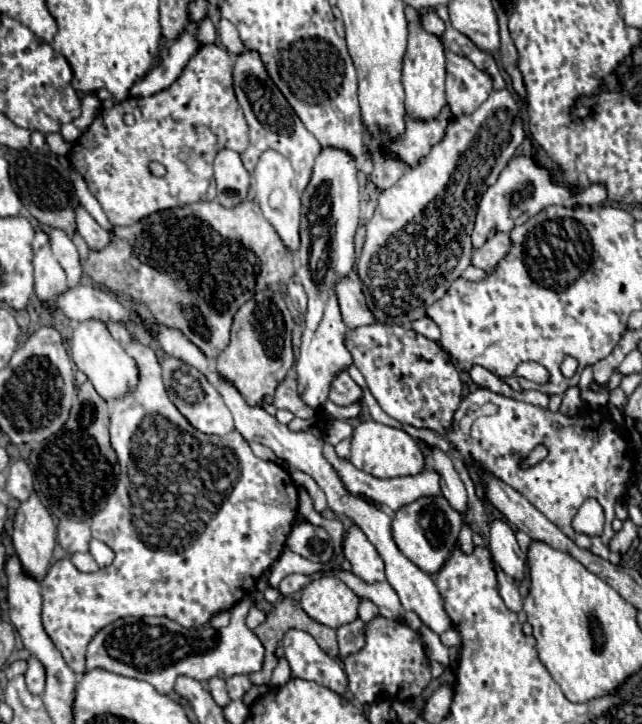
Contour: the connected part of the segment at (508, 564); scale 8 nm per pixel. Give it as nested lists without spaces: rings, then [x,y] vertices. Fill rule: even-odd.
[[[493,520],[489,524],[489,550],[495,564],[511,576],[515,582],[523,578],[525,568],[525,552],[521,552],[515,532],[505,520]]]

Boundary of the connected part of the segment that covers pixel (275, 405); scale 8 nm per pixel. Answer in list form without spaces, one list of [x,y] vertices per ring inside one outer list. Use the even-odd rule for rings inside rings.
[[[285,378],[273,396],[273,402],[263,402],[261,408],[265,408],[269,414],[275,414],[279,408],[291,410],[299,418],[311,418],[317,414],[317,410],[305,406],[297,394],[297,380],[295,378]]]

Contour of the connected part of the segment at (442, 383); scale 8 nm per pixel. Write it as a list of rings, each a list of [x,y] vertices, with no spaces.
[[[373,322],[349,330],[345,346],[353,356],[353,364],[365,376],[367,388],[389,416],[415,428],[433,430],[441,438],[447,436],[463,398],[463,382],[451,356],[437,342],[403,326]]]

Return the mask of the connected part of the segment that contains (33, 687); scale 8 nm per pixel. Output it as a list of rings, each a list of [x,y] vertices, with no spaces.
[[[35,656],[27,658],[27,672],[25,672],[25,682],[29,692],[33,694],[43,694],[45,688],[45,672],[43,672],[43,664],[39,664],[39,660],[35,660]]]

